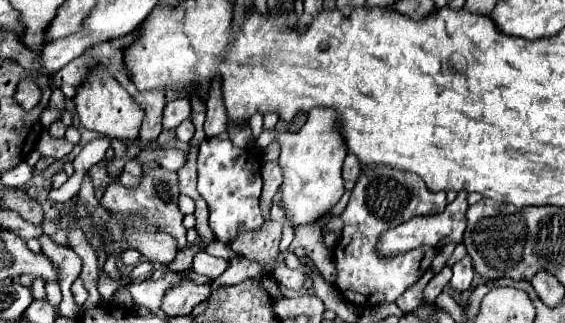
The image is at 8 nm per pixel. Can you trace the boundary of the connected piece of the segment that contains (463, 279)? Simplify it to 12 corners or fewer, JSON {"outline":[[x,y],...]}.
{"outline":[[470,255],[452,267],[452,289],[466,291],[474,279]]}

